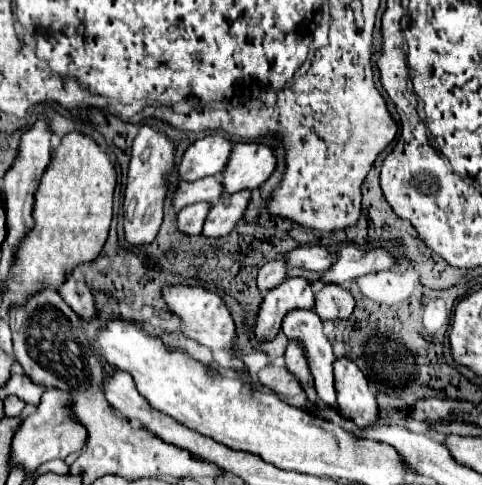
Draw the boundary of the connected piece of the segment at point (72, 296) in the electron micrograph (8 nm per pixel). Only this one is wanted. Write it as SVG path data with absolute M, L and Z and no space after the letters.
M68 273L68 281L58 287L58 293L84 321L92 321L96 317L96 305L90 287L82 281L76 281L72 273Z

